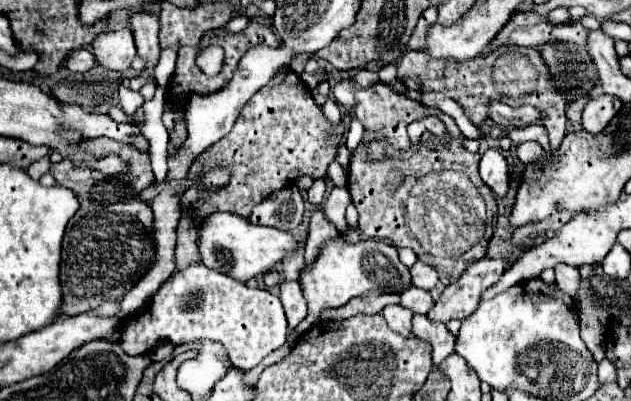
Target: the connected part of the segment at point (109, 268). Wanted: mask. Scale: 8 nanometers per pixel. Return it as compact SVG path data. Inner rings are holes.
M92 138L84 140L80 146L96 158L118 154L128 164L128 172L106 178L98 170L76 164L70 158L50 166L50 174L56 182L70 188L80 202L78 212L68 222L62 244L60 284L64 302L60 314L66 316L90 312L106 300L120 300L134 286L134 282L150 270L150 264L154 264L156 258L154 214L150 204L140 198L140 192L154 184L148 154L130 144L114 142L112 138Z

